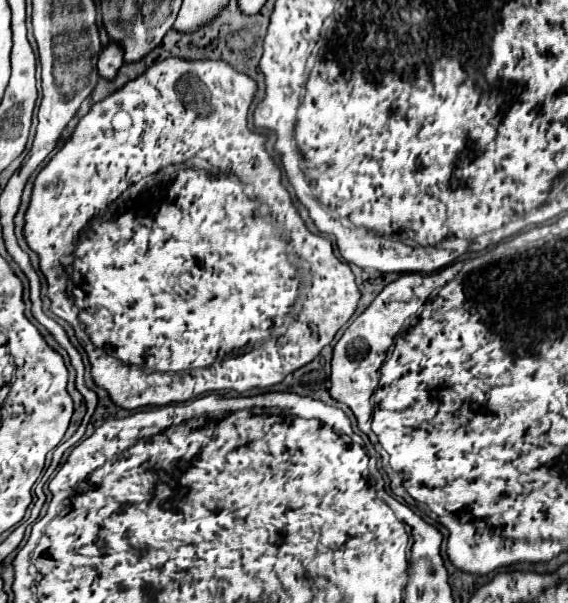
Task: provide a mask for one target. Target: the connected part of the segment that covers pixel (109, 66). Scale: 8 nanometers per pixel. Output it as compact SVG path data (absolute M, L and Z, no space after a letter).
M111 41L99 53L99 63L97 63L99 75L105 77L105 79L113 79L121 65L123 65L123 47L119 43Z

